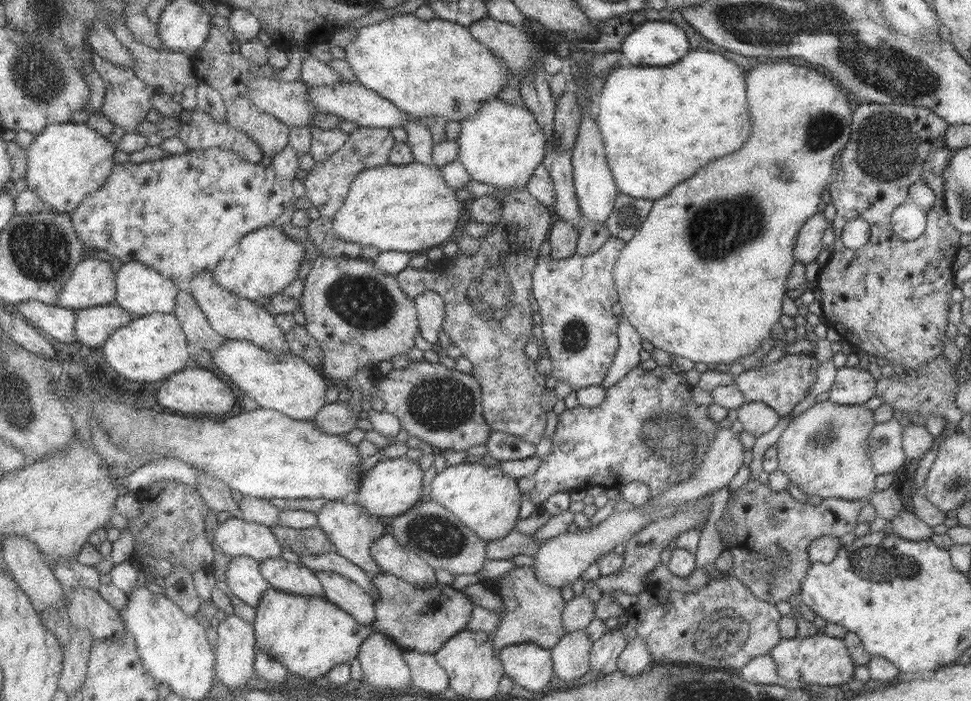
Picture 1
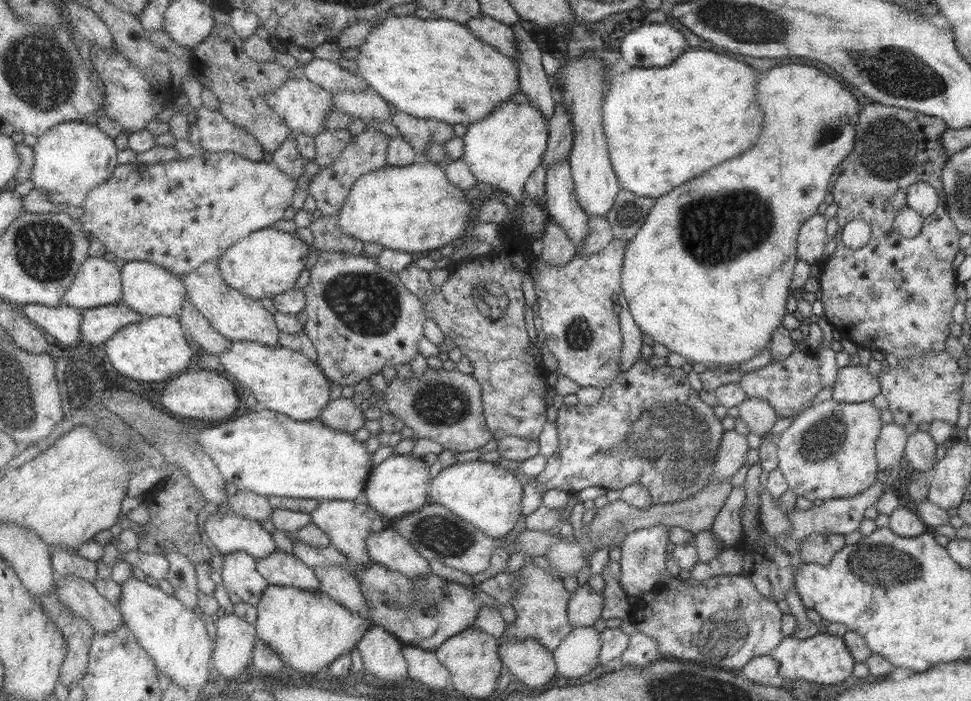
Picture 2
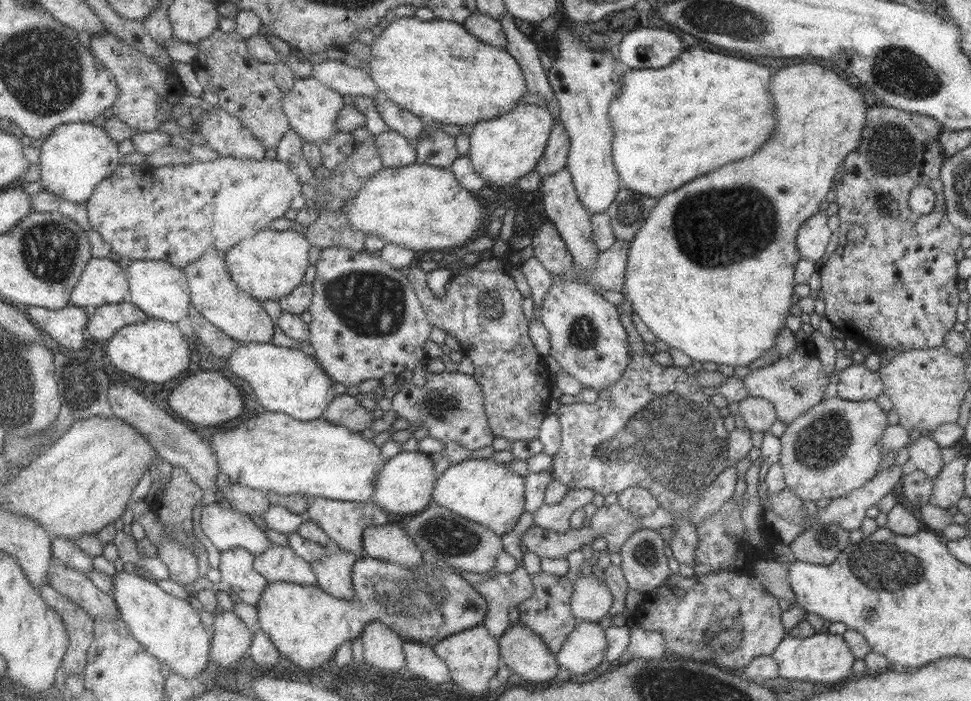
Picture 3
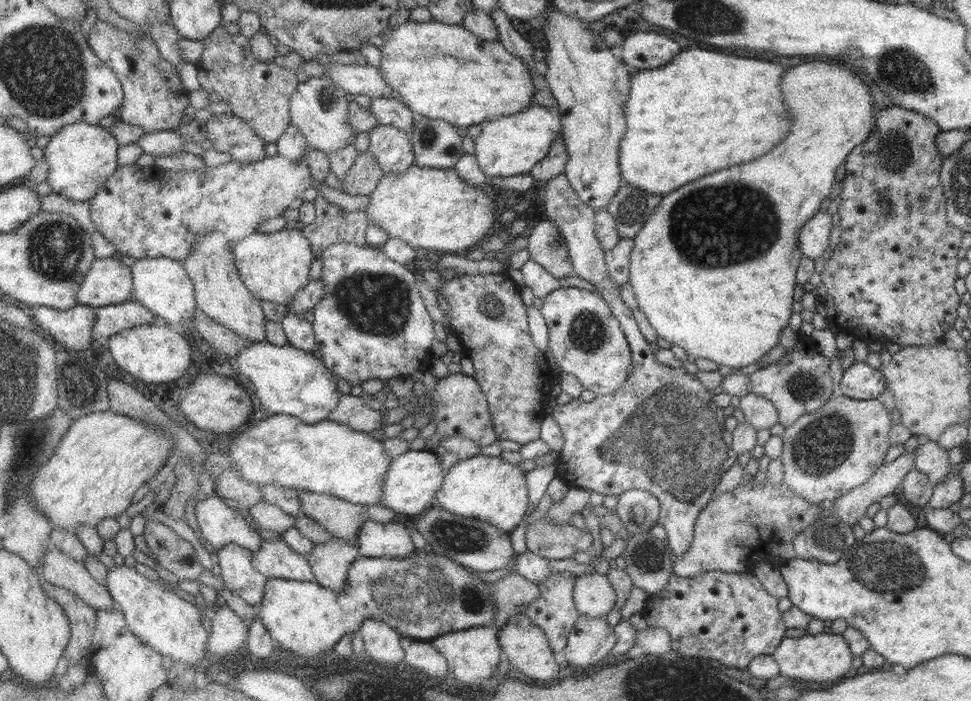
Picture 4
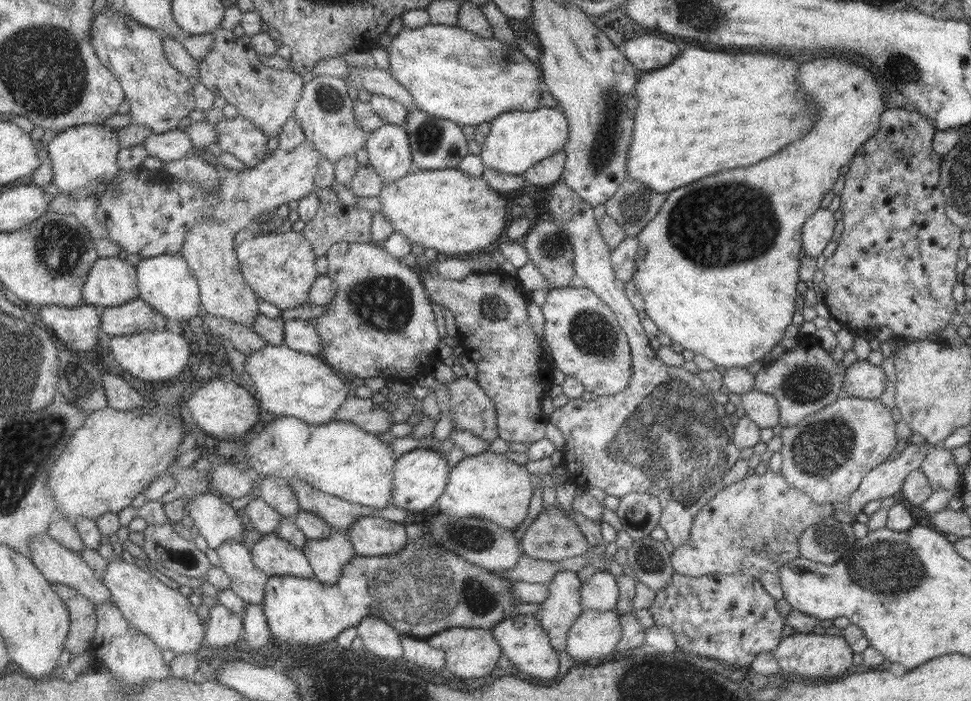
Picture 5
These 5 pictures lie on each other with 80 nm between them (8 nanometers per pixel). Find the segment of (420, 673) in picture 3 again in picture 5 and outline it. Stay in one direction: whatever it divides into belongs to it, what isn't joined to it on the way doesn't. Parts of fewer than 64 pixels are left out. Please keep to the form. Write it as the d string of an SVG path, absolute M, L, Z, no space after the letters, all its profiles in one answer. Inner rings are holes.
M398 635L402 646L402 657L415 665L425 668L441 668L445 664L445 655L427 644L425 638Z

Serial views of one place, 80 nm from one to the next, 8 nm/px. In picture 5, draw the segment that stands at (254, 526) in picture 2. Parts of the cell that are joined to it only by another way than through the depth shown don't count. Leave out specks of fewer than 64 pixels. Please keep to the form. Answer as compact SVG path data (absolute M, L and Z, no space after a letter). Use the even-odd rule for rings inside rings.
M214 492L196 494L189 498L189 502L184 503L186 515L191 518L193 526L197 528L197 532L206 540L208 548L216 549L223 541L233 539L237 542L243 542L241 533L248 527L241 523L227 499Z

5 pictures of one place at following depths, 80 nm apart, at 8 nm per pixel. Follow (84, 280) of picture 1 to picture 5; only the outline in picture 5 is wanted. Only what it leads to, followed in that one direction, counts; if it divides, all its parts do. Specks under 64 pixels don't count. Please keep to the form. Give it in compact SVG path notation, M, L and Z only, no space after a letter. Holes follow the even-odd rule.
M100 257L89 273L83 294L86 303L102 310L127 304L142 296L138 268L121 258Z

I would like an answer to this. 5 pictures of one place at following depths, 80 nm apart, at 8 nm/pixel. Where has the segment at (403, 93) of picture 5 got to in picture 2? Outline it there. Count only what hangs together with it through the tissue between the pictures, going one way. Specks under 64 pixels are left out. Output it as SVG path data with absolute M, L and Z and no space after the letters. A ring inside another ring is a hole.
M313 57L304 65L301 78L310 80L326 91L365 92L369 86L357 73L339 67L337 62Z

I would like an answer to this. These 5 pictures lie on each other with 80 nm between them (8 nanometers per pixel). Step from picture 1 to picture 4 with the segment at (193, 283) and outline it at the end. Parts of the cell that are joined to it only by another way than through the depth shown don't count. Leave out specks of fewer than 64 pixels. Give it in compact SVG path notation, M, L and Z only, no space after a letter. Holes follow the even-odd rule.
M218 232L203 233L195 241L195 248L189 257L181 263L194 283L194 298L197 308L213 320L223 323L233 332L251 342L264 340L262 329L265 320L259 299L255 298L242 283L238 275L238 267L234 264L233 251L225 235Z

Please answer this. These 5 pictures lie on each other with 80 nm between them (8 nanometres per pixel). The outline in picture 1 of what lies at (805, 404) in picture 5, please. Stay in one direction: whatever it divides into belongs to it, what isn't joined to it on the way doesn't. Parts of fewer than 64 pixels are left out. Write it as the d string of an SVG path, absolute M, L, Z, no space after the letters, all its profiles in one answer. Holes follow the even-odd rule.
M786 353L779 360L768 365L755 366L742 371L734 377L734 383L741 392L745 402L763 402L770 406L780 417L791 413L795 404L805 398L805 391L811 393L811 387L816 383L817 367L820 362L816 357L807 354Z

